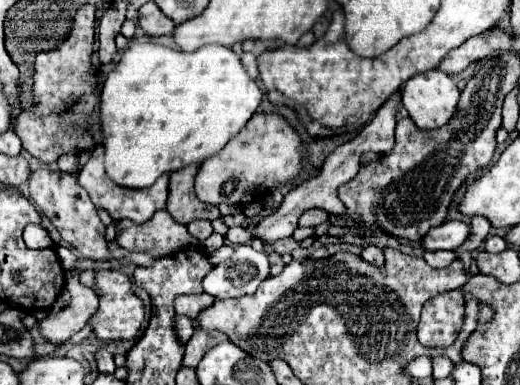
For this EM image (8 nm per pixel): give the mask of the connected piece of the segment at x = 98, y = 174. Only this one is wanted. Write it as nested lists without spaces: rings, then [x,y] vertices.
[[[97,146],[97,148],[91,152],[91,158],[89,158],[89,162],[79,170],[77,180],[79,180],[79,184],[89,192],[93,204],[99,206],[99,208],[103,208],[103,210],[107,210],[113,220],[129,218],[129,220],[133,220],[135,224],[147,222],[157,210],[165,208],[167,194],[169,194],[169,174],[163,174],[163,176],[161,176],[153,186],[149,186],[149,188],[125,188],[125,186],[117,186],[117,184],[107,176],[107,172],[105,172],[105,166],[103,166],[103,146]]]

